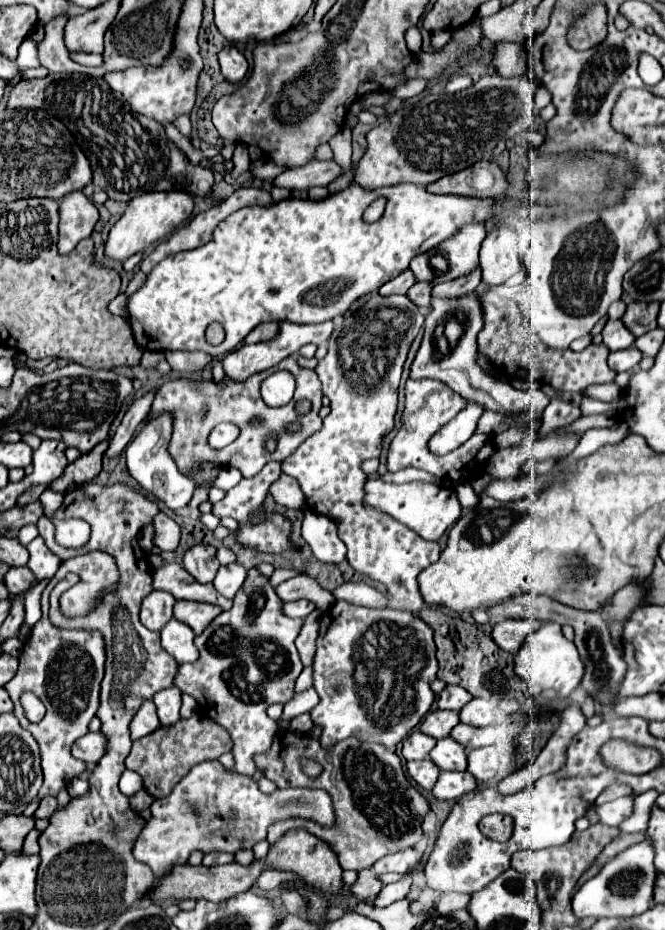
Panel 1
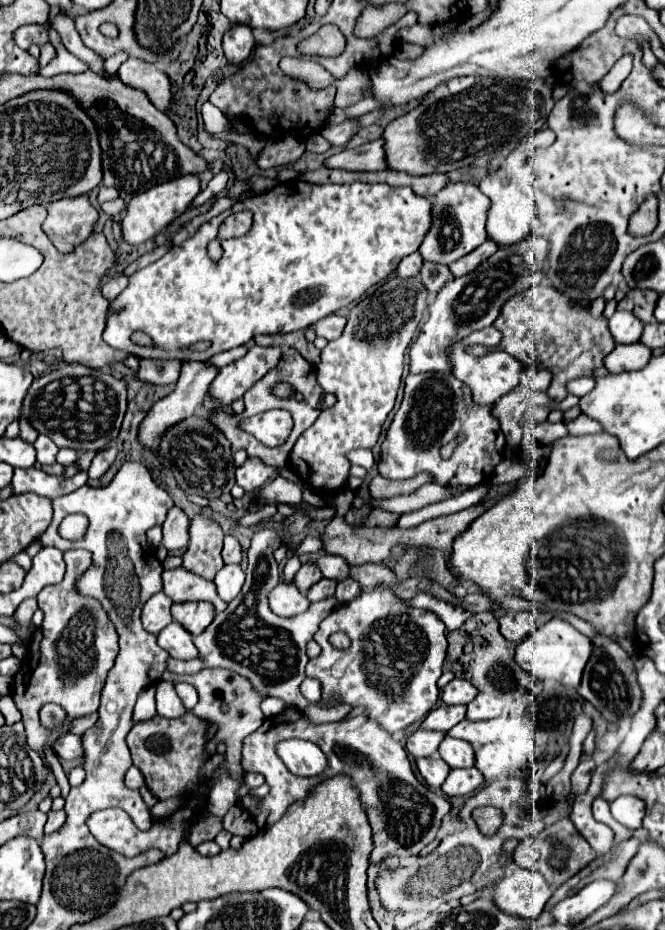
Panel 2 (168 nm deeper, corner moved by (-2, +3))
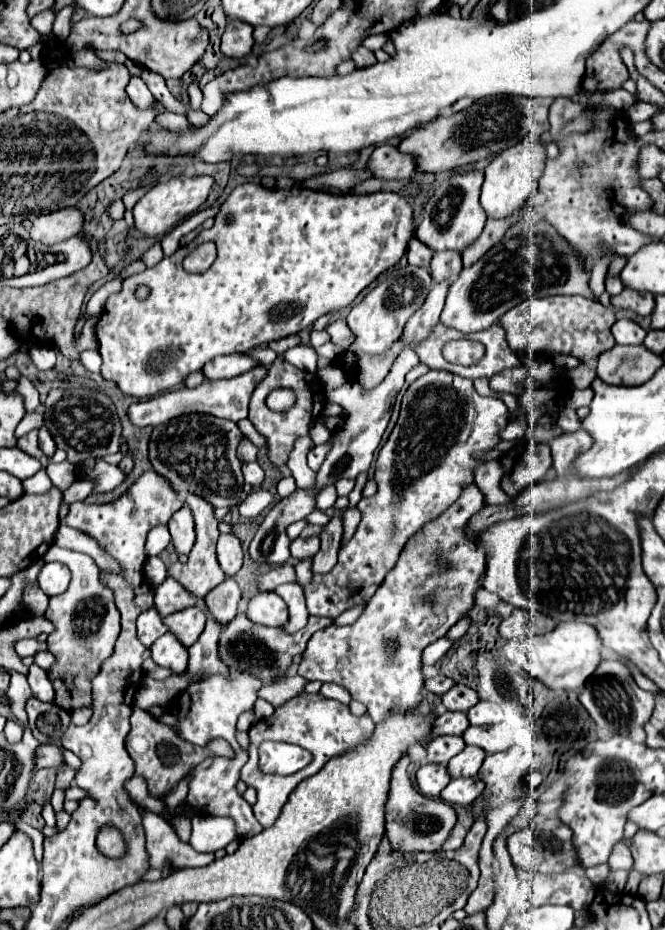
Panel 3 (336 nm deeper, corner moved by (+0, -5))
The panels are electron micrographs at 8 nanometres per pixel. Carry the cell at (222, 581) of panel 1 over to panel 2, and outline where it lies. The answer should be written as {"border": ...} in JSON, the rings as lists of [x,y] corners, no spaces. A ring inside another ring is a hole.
{"border":[[[224,565],[220,573],[214,577],[216,591],[222,601],[230,603],[242,589],[244,585],[244,571],[240,565]]]}

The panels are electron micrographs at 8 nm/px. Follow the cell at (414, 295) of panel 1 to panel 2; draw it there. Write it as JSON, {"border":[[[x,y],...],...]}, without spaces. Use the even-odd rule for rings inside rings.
{"border":[[[430,261],[422,265],[420,277],[422,277],[422,283],[426,285],[426,289],[430,293],[438,293],[440,287],[444,287],[444,283],[448,283],[450,279],[454,279],[454,275],[450,273],[450,267],[448,265],[430,263]]]}

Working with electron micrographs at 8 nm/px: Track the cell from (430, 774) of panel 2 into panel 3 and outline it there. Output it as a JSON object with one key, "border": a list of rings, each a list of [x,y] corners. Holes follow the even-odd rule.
{"border":[[[422,765],[416,771],[416,785],[422,795],[428,797],[440,797],[440,791],[450,783],[450,773],[446,771],[446,765]]]}

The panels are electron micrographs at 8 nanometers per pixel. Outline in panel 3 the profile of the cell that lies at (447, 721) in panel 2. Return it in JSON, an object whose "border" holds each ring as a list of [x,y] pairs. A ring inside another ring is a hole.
{"border":[[[442,713],[434,719],[432,723],[432,735],[462,735],[468,727],[468,717],[466,713]]]}

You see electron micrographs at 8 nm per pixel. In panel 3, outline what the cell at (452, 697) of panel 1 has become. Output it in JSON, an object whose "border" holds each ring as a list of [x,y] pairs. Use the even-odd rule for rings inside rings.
{"border":[[[454,685],[450,691],[446,691],[442,695],[442,705],[448,711],[462,711],[466,713],[470,707],[474,707],[478,703],[478,693],[466,685]]]}

